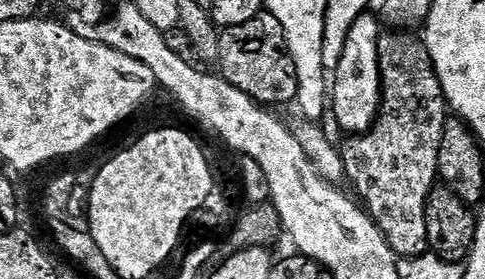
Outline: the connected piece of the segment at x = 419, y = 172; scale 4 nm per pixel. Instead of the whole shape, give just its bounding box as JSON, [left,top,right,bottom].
[341,32,449,258]

